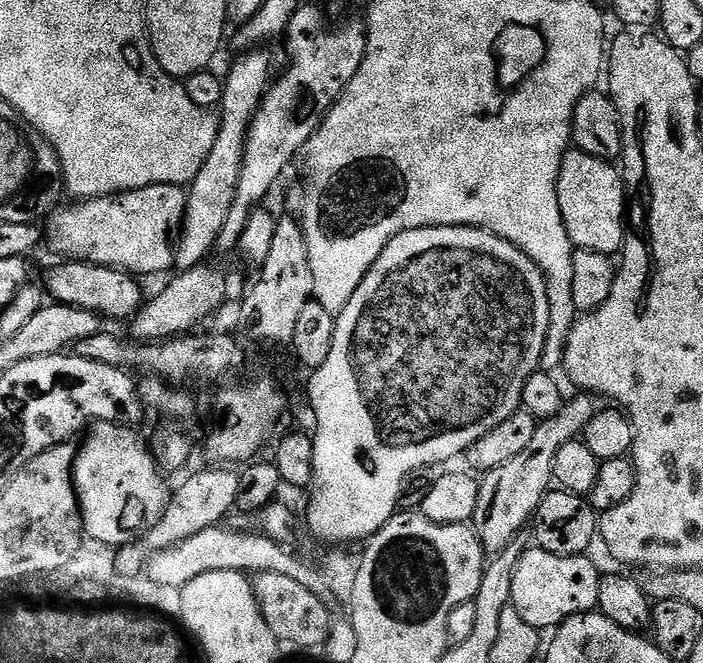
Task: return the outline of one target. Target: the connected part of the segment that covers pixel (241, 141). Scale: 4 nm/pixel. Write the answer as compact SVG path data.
M249 50L237 55L235 57L237 60L233 62L228 76L223 77L224 93L218 109L218 119L220 121L218 138L214 138L214 147L210 149L210 155L206 157L206 162L202 162L202 170L198 170L198 174L186 188L188 201L184 211L184 225L181 226L180 235L176 241L175 267L177 269L201 267L207 261L204 259L210 254L213 255L218 234L222 234L222 226L226 226L226 214L230 212L230 206L234 204L238 178L242 174L242 158L244 157L244 147L248 137L248 127L251 126L254 114L260 108L261 102L264 101L264 94L268 91L274 79L272 56L264 51L268 50Z

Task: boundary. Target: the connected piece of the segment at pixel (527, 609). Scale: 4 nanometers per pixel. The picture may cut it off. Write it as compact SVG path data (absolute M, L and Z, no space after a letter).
M539 546L529 547L522 554L512 579L511 607L518 610L522 622L530 622L530 626L541 630L555 630L572 616L593 611L598 605L602 572L588 559L587 555L559 556Z

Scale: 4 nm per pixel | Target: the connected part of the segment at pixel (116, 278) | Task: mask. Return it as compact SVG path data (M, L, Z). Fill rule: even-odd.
M56 262L48 272L48 277L43 278L42 284L46 289L47 295L53 301L70 304L74 308L81 308L87 312L95 312L101 317L109 316L112 320L124 320L136 315L145 303L146 296L140 293L141 281L130 272L122 272L118 268L107 268L101 264L90 264L87 262Z

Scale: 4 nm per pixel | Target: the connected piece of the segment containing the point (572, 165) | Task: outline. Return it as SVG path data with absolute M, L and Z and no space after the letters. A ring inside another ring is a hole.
M569 150L562 158L556 189L558 210L562 210L562 222L566 226L566 234L570 234L572 245L615 257L623 249L626 231L626 189L621 169L615 163L602 158L594 158L579 150Z

